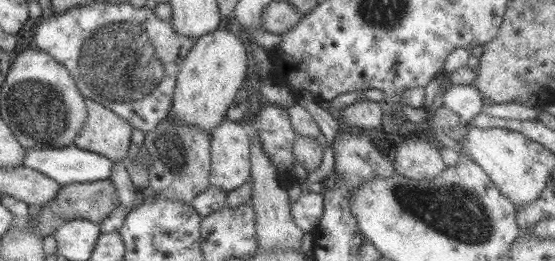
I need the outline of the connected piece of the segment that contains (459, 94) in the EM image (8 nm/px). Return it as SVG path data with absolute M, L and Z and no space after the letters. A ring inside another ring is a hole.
M451 85L443 95L443 106L450 108L459 116L457 123L462 126L468 125L473 118L482 113L484 96L473 85Z

